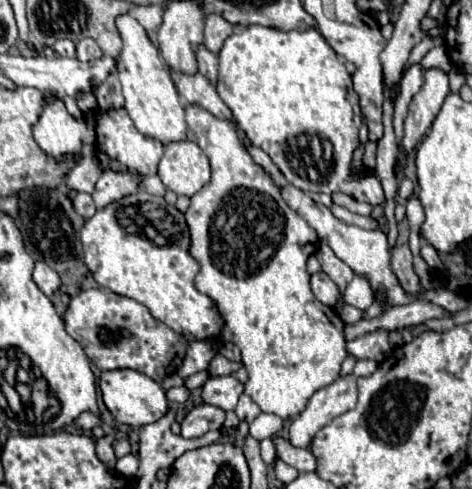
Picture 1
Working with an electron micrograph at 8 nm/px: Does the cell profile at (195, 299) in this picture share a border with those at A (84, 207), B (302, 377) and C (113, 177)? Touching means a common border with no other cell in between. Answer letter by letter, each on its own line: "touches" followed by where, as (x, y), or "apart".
A: touches (91, 215)
B: touches (197, 273)
C: touches (118, 199)

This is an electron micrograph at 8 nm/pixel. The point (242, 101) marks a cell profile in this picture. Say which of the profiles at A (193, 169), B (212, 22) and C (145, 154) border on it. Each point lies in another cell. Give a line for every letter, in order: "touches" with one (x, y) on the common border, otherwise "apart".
A: apart
B: touches (224, 42)
C: apart

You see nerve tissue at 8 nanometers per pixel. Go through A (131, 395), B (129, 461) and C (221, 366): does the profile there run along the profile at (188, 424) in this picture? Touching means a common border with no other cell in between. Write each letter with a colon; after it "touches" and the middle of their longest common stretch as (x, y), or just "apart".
A: apart
B: apart
C: apart

